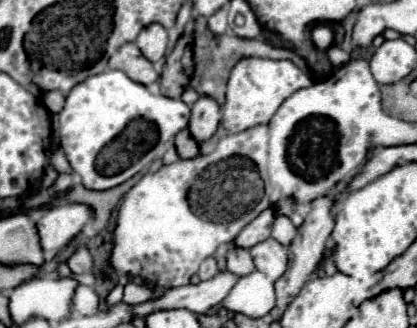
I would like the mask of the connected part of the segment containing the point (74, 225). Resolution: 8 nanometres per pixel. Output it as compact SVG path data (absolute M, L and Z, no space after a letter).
M64 204L46 210L36 224L44 252L54 254L68 246L92 216L94 210L88 204Z

